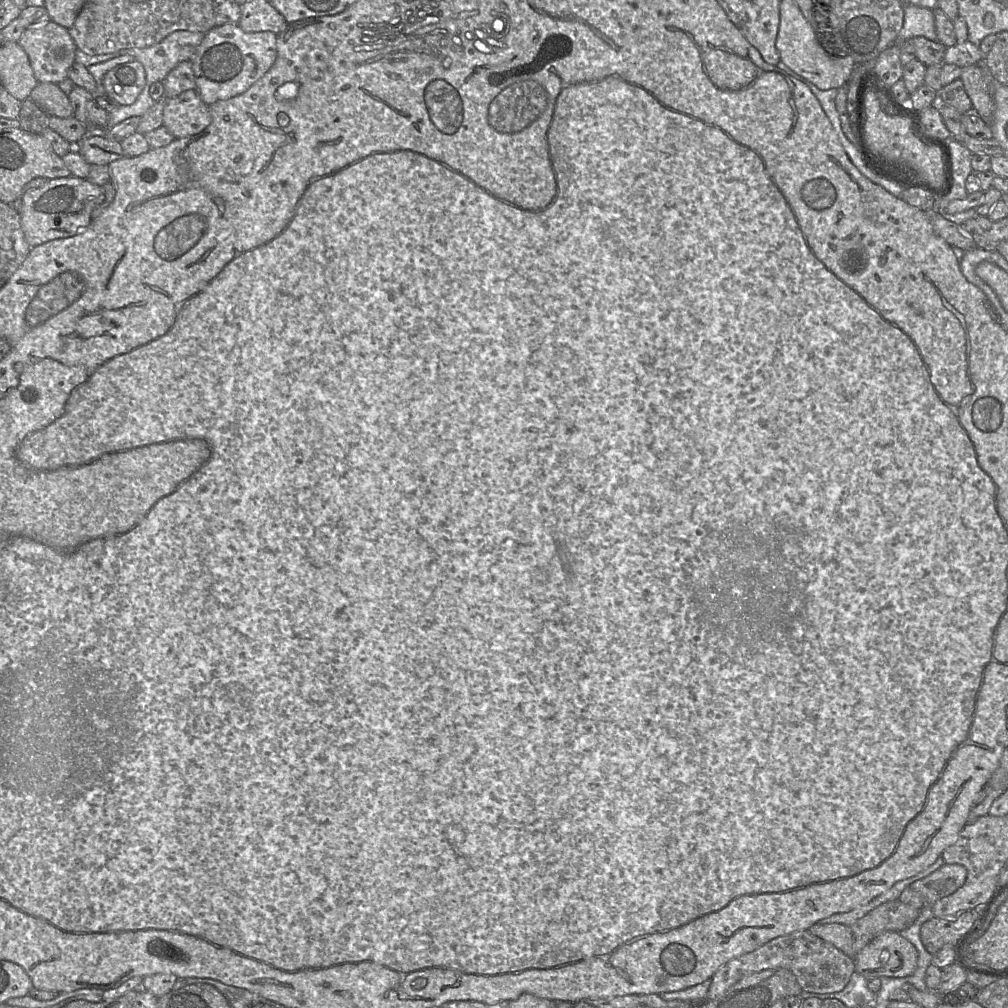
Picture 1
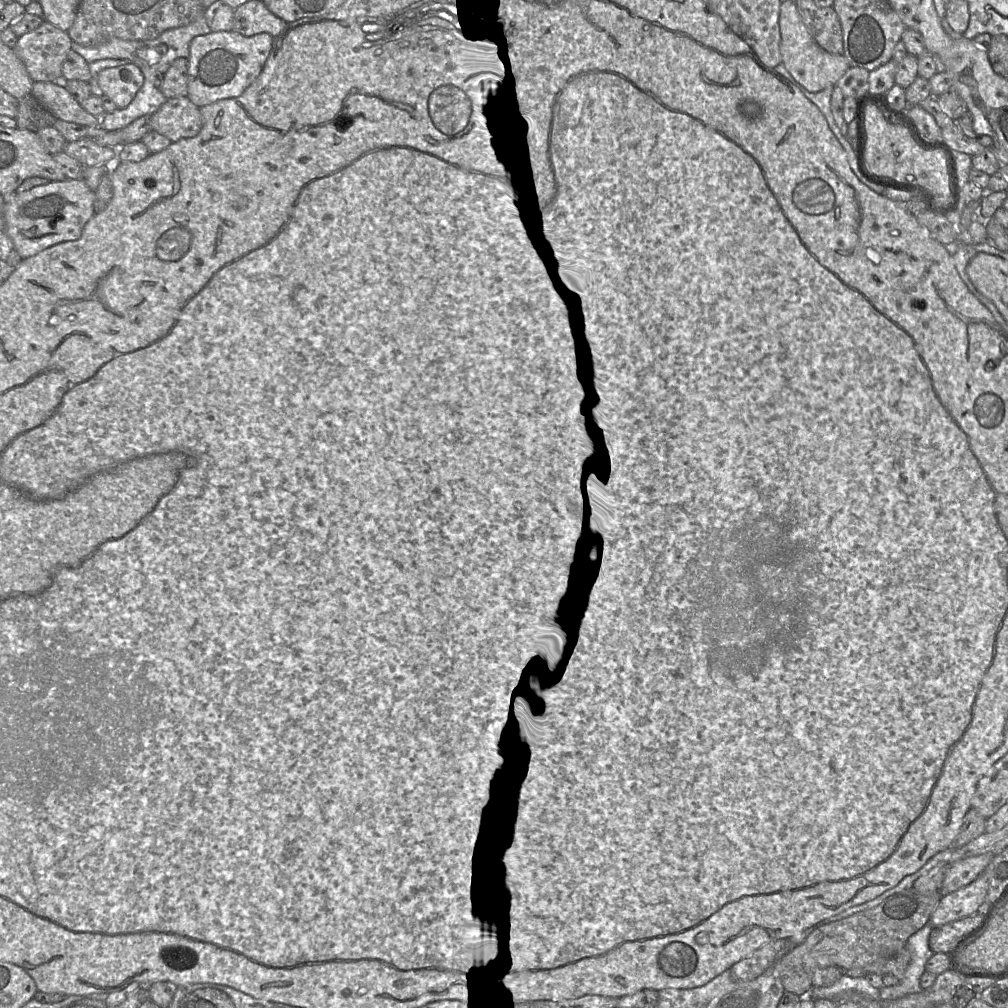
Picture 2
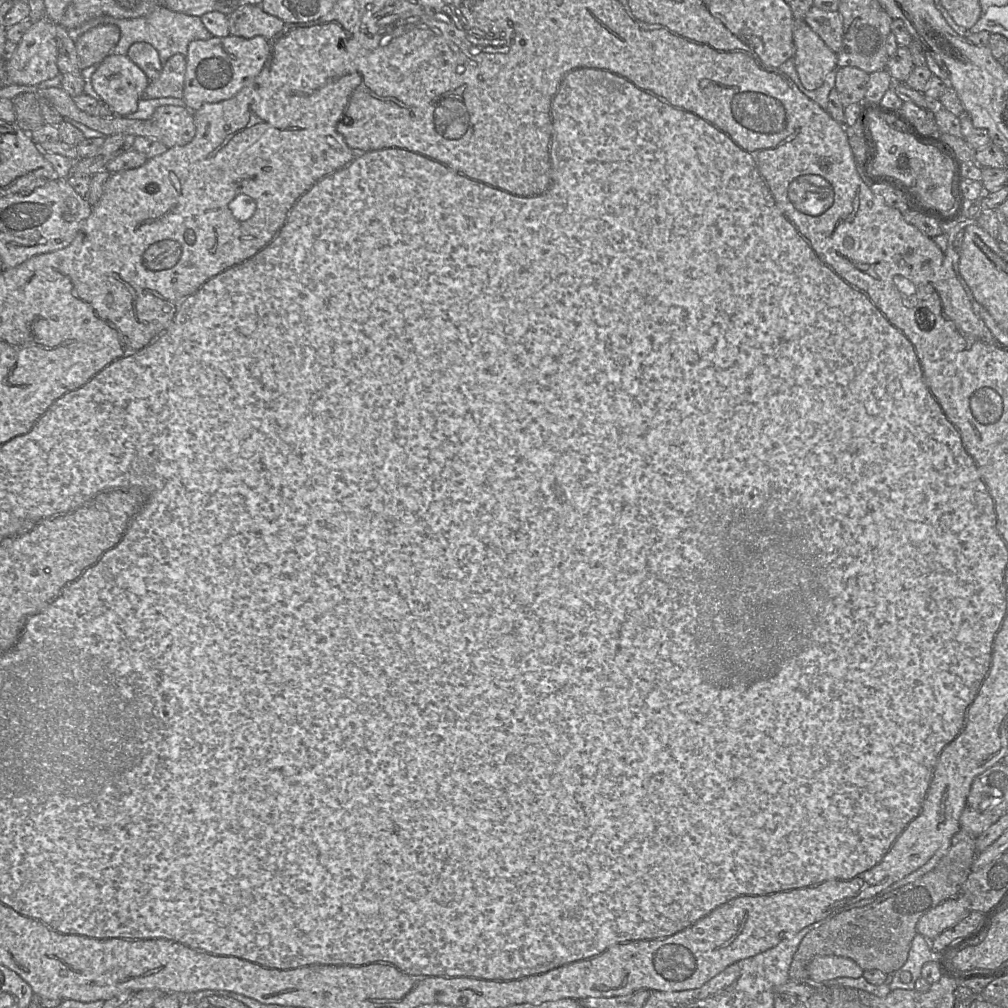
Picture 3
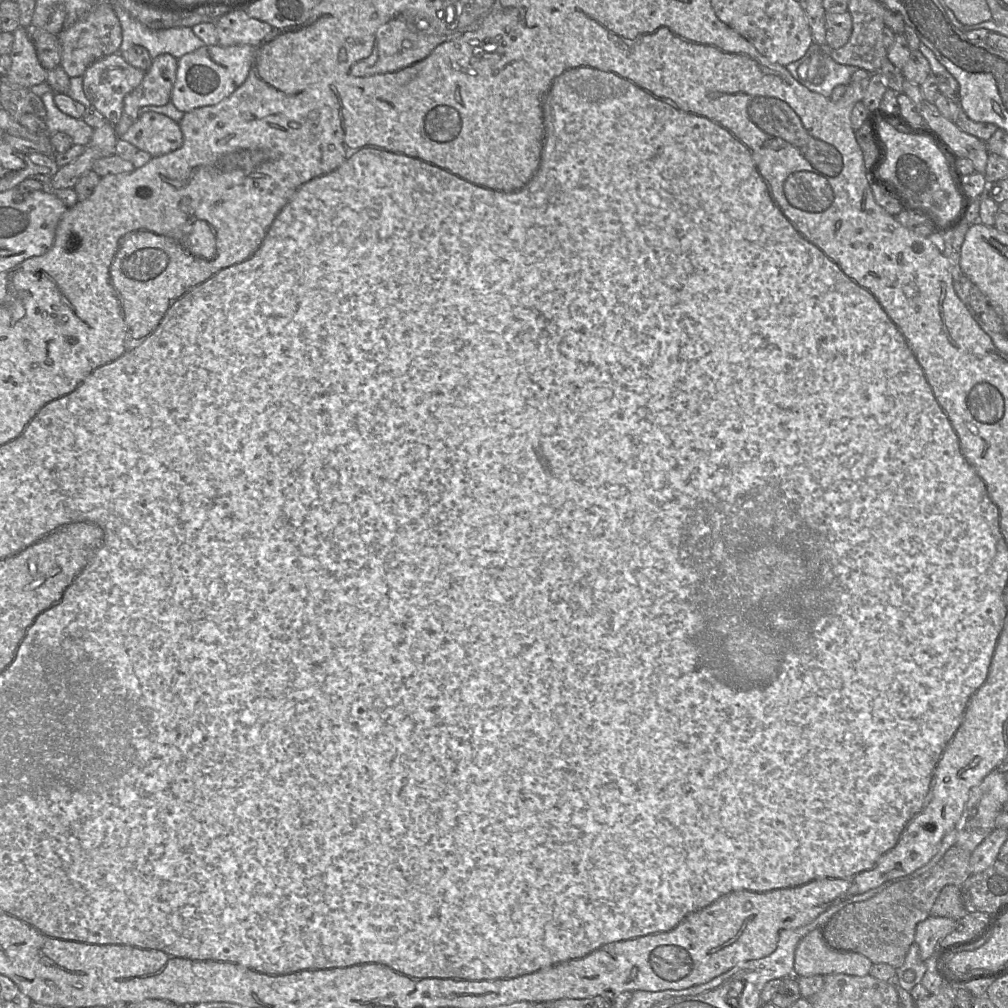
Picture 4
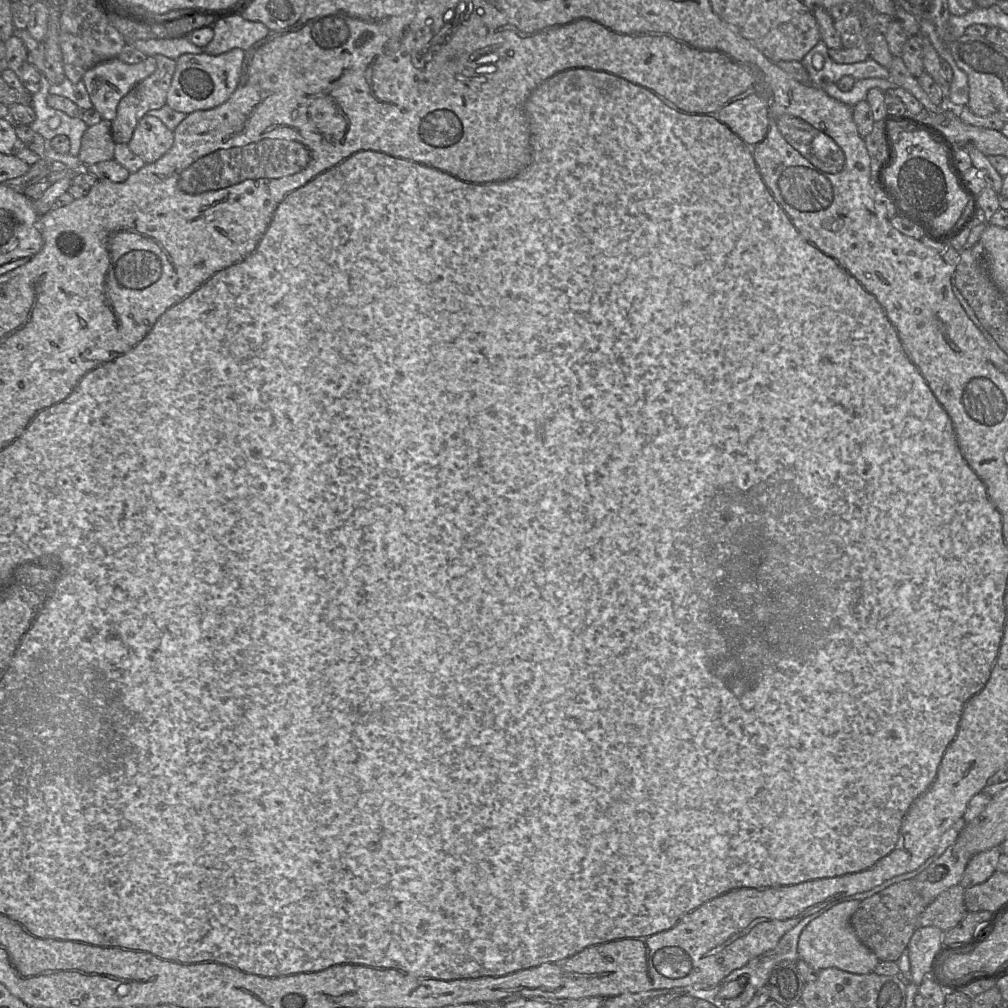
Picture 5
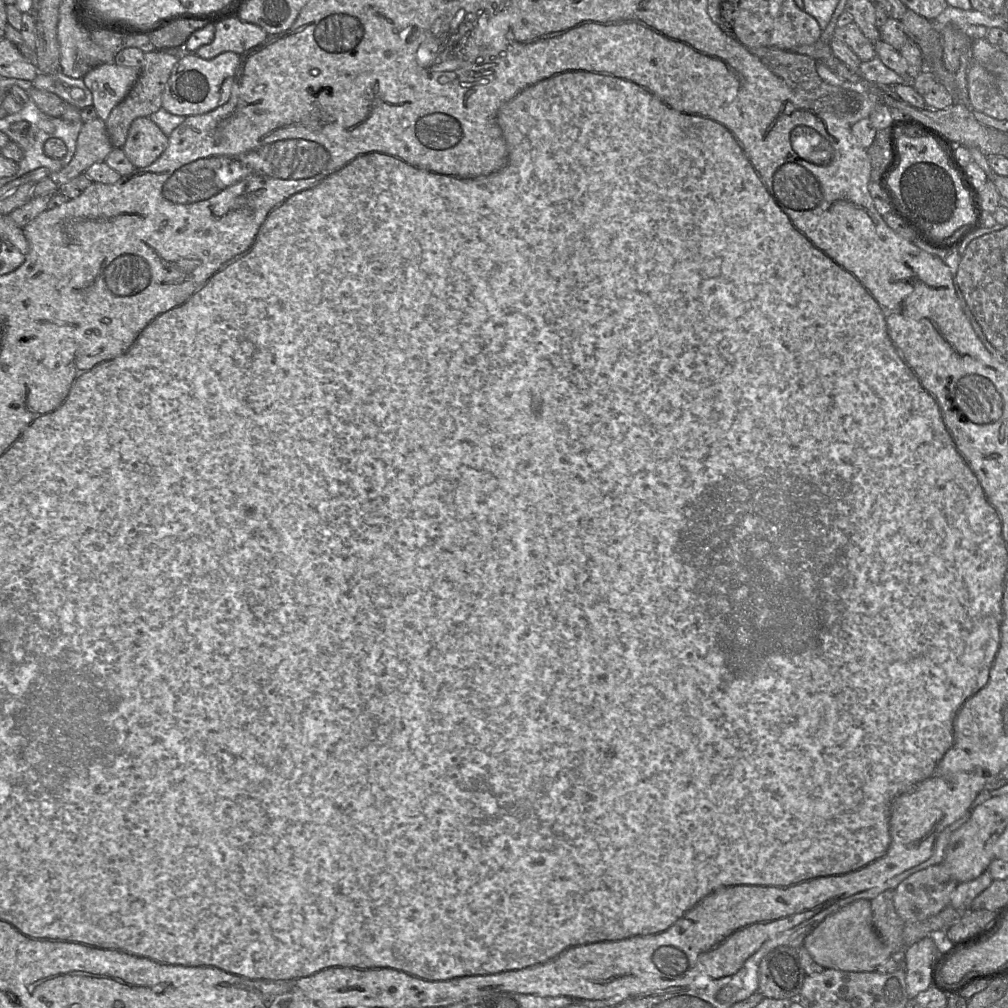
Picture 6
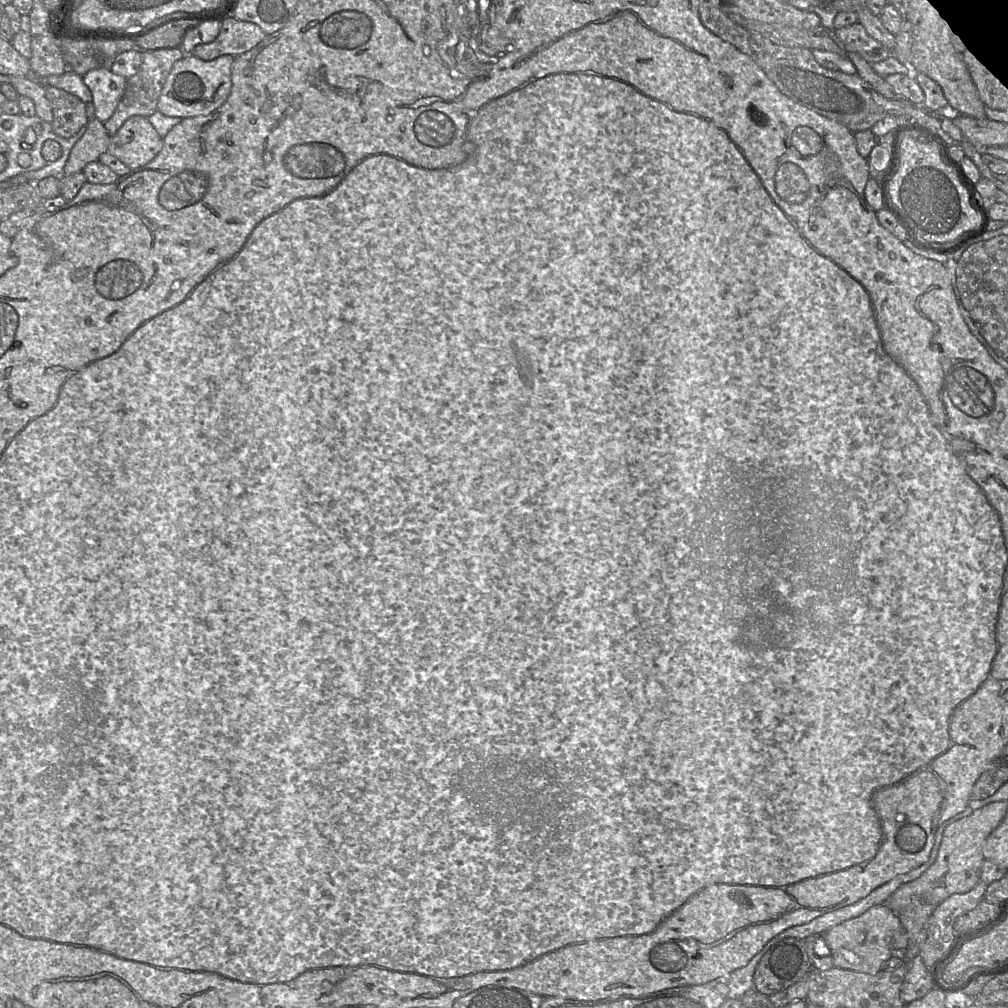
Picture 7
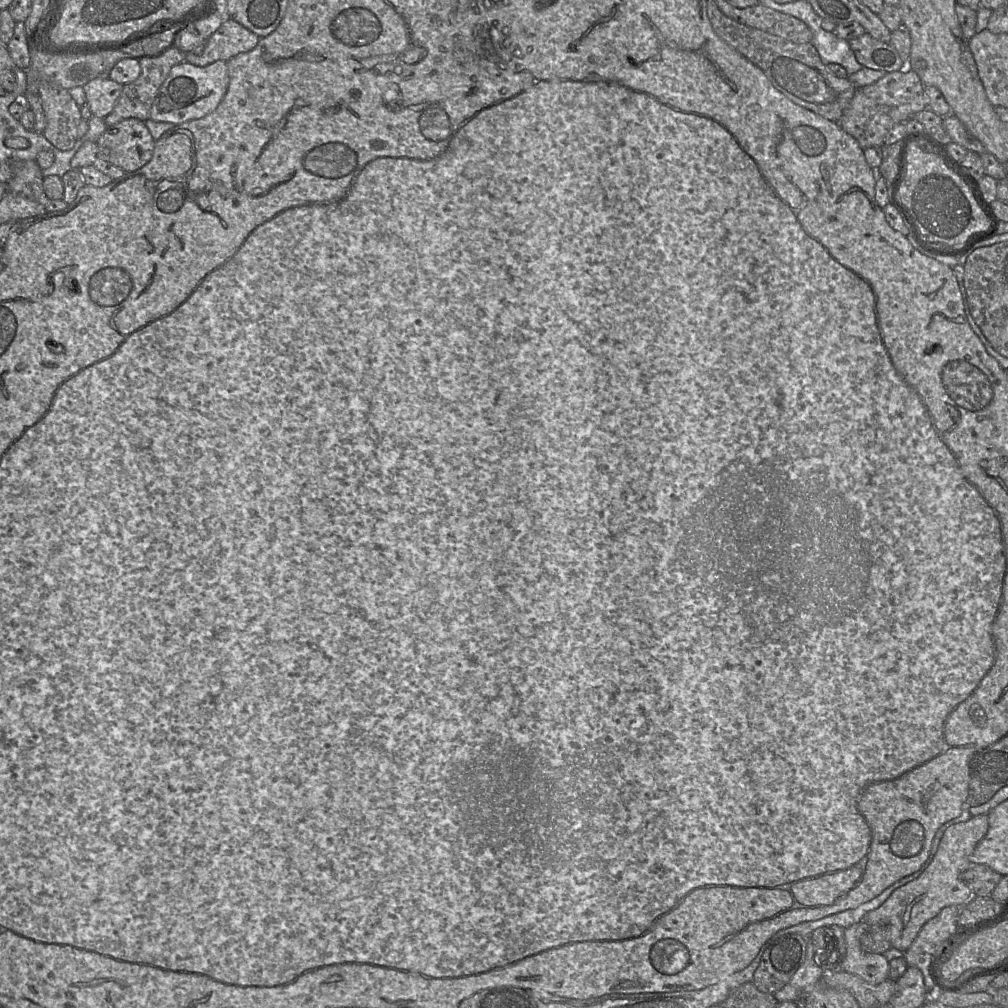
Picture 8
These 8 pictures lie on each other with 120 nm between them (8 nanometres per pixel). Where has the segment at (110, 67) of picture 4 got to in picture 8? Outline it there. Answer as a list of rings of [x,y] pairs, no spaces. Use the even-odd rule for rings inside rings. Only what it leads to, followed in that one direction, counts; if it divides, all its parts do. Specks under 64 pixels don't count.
[[[97,77],[87,82],[83,89],[93,116],[105,118],[113,111],[123,85],[110,78]]]

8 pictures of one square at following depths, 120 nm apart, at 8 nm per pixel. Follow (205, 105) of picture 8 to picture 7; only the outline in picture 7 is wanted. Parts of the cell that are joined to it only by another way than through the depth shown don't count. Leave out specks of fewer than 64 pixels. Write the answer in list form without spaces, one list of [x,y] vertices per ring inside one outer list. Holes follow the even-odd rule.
[[[185,54],[172,66],[158,100],[158,111],[165,116],[184,119],[208,115],[218,109],[231,91],[234,59],[232,55],[222,55],[211,61],[203,61],[193,54]]]

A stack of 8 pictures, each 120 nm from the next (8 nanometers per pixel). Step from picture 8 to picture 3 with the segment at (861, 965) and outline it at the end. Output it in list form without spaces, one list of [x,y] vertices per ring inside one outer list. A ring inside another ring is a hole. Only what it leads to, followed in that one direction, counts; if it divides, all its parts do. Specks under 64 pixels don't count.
[[[815,956],[808,965],[810,979],[826,982],[838,977],[859,978],[864,970],[853,960],[840,956]]]

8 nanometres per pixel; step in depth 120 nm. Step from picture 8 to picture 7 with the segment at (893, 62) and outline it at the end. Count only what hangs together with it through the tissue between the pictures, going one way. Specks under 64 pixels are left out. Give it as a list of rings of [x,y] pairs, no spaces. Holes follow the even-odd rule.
[[[859,22],[835,30],[835,35],[846,52],[856,52],[869,64],[883,61],[893,55],[893,52],[870,37]]]

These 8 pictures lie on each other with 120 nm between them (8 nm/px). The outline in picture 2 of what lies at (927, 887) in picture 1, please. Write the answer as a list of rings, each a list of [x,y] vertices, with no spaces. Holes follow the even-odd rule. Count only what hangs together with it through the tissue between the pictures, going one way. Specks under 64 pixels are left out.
[[[984,853],[954,862],[945,874],[940,887],[942,896],[959,890],[973,882],[984,872],[995,855]]]

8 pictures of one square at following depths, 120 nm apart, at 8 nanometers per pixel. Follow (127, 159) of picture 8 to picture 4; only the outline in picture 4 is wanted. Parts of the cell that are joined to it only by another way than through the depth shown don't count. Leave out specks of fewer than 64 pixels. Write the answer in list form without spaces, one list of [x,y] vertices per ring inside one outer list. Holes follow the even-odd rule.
[[[147,112],[119,137],[138,149],[158,157],[179,149],[183,144],[183,134],[179,123],[158,112]]]

